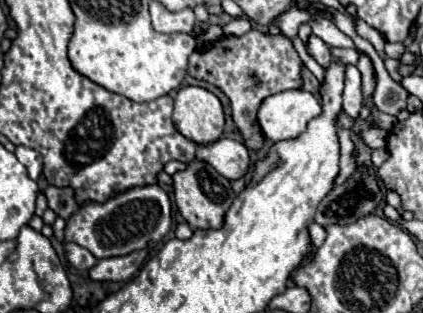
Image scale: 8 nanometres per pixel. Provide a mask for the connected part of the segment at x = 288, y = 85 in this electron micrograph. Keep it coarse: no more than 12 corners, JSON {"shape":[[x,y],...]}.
{"shape":[[251,30],[189,56],[187,72],[229,98],[249,150],[267,144],[263,100],[303,86],[285,36]]}

